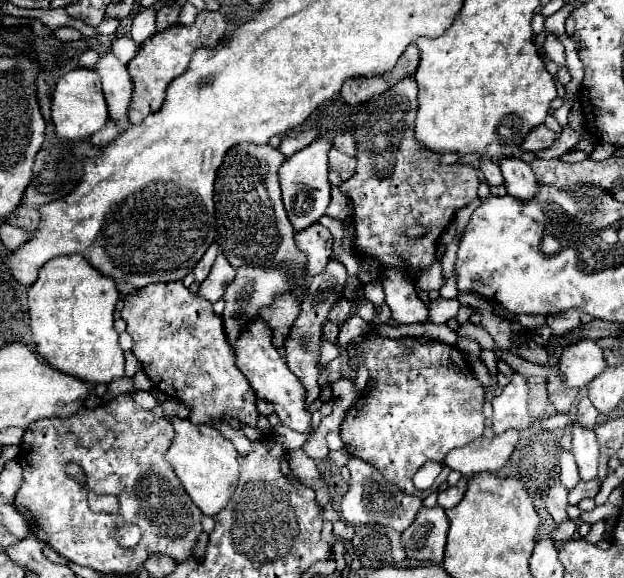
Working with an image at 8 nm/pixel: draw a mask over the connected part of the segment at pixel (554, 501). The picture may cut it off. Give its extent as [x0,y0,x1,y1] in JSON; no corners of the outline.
[547,483,567,523]

